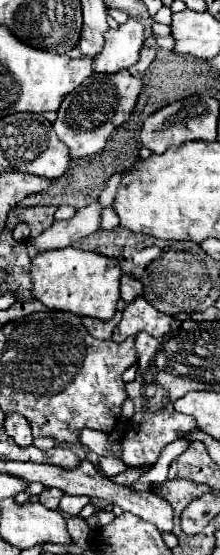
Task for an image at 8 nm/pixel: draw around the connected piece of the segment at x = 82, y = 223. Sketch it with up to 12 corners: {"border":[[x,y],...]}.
{"border":[[101,205],[55,221],[31,239],[37,251],[65,249],[99,229]]}

